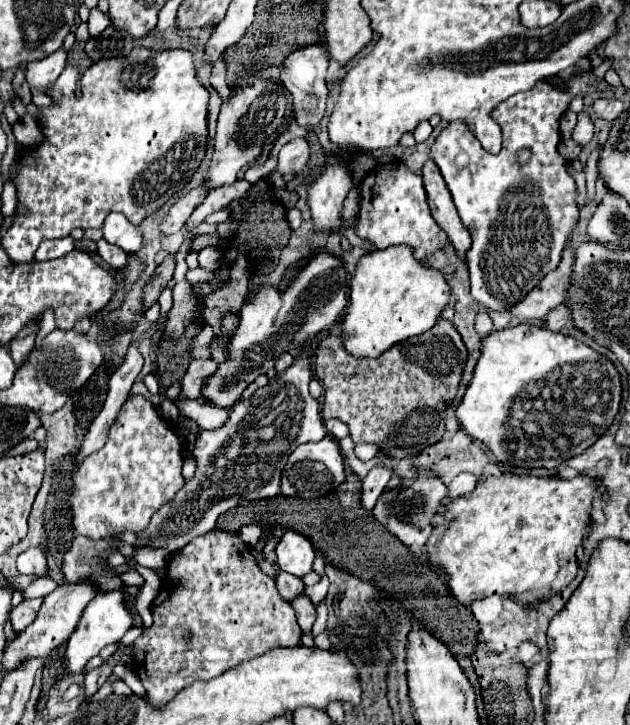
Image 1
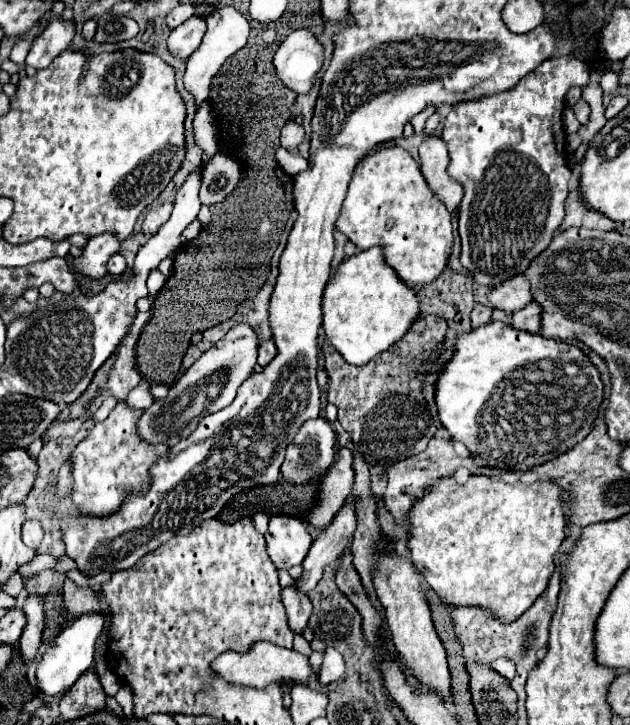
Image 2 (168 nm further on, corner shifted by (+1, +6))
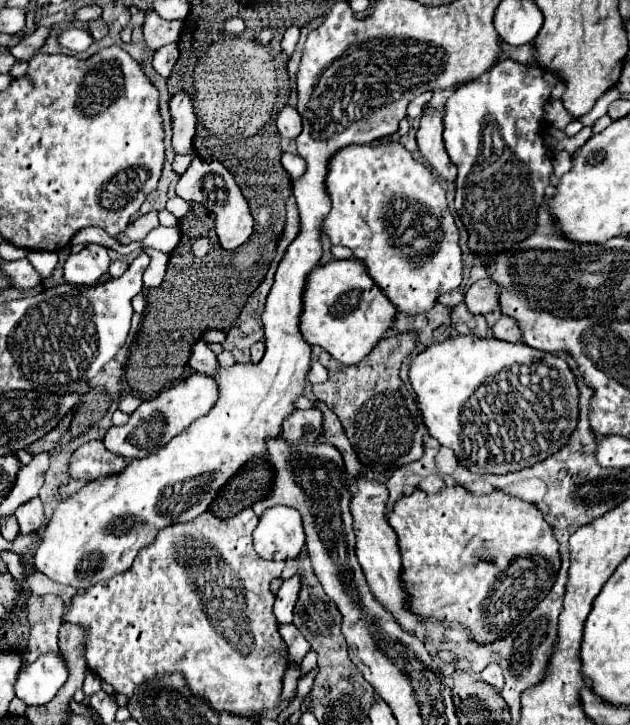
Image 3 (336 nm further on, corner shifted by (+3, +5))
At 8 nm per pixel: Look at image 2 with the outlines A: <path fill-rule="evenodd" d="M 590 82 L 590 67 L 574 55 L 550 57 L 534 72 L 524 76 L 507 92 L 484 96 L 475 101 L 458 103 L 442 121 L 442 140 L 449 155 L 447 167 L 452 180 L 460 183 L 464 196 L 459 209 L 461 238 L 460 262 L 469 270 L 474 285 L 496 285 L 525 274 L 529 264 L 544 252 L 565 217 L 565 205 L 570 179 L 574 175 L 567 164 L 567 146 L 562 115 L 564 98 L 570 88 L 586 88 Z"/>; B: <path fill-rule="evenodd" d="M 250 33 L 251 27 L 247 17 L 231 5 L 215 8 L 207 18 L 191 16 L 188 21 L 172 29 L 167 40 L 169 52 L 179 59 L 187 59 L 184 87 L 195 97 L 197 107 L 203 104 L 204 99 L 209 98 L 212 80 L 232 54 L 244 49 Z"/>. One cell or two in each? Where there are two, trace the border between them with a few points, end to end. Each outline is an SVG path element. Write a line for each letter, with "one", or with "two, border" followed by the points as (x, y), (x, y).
A: one
B: two, border (207, 18), (205, 20), (206, 29), (201, 37), (201, 41), (189, 54), (188, 58)

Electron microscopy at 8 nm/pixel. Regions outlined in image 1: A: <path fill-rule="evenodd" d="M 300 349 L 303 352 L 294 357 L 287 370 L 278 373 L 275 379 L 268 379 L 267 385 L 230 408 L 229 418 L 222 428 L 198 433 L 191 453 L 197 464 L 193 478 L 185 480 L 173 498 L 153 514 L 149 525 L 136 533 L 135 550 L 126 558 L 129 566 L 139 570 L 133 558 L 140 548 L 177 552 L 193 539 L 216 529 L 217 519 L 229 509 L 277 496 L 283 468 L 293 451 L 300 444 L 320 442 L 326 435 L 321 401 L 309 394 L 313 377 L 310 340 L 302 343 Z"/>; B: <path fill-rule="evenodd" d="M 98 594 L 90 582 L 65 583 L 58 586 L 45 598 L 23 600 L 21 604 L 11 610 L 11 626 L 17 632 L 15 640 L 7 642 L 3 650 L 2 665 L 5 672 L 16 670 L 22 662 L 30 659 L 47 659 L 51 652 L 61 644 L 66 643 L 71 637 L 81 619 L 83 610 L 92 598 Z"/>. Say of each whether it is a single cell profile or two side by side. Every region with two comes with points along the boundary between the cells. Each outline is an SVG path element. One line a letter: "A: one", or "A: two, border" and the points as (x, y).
A: one
B: two, border (42, 598), (34, 620), (17, 633)

